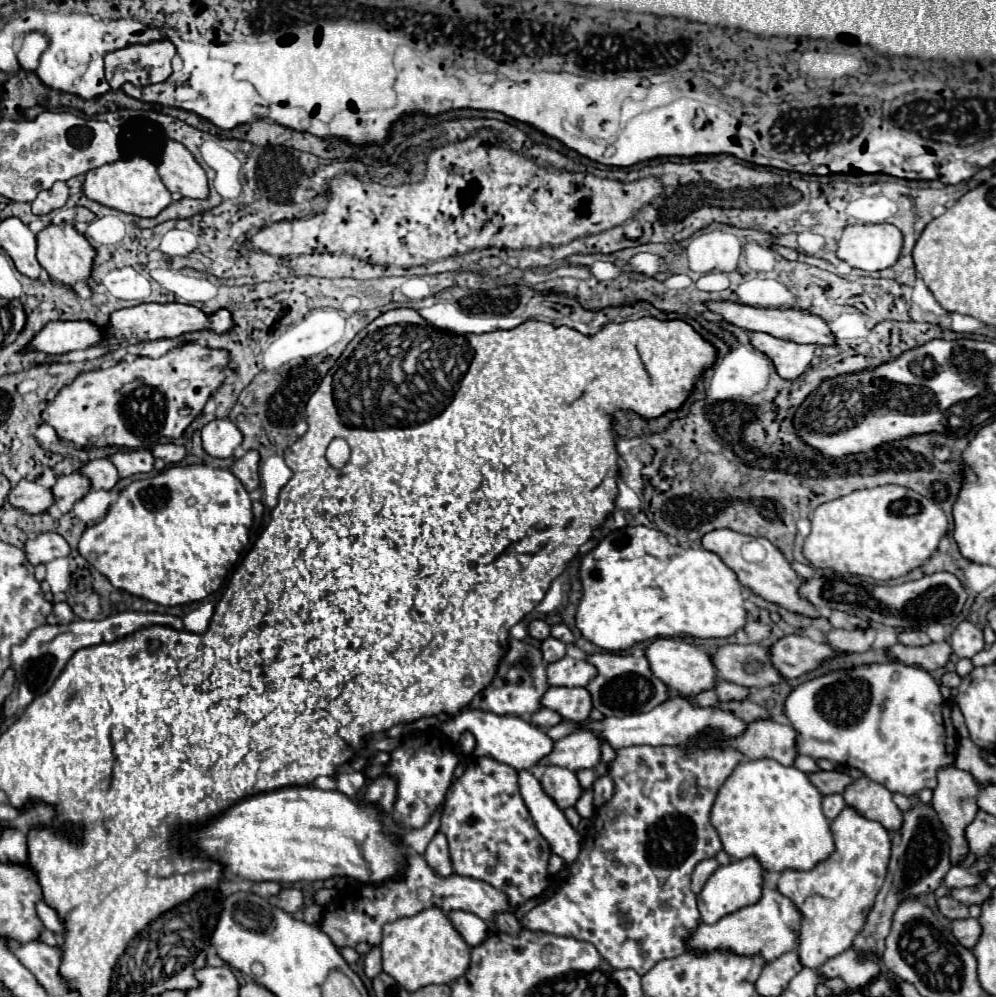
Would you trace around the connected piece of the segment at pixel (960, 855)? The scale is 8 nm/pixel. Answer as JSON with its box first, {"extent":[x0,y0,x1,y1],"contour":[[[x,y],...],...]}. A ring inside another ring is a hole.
{"extent":[933,768,979,866],"contour":[[[945,768],[943,772],[939,772],[939,784],[933,790],[933,810],[939,814],[939,820],[943,822],[943,828],[951,840],[951,864],[953,866],[961,866],[961,862],[969,856],[965,828],[971,824],[971,820],[975,820],[975,814],[979,812],[977,794],[979,794],[979,788],[969,772],[963,772],[959,768]]]}

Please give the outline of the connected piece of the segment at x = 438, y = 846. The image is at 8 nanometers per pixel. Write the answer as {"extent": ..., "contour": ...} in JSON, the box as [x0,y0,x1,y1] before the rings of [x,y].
{"extent":[425,832,455,878],"contour":[[[437,832],[435,838],[429,842],[429,846],[425,850],[425,860],[435,870],[437,876],[447,878],[447,876],[455,874],[453,862],[449,856],[449,848],[447,848],[447,838],[441,832]]]}

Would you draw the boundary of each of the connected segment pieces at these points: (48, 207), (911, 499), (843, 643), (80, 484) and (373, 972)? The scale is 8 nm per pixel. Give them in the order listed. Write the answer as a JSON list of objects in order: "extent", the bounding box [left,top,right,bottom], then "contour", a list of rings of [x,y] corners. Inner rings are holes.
[{"extent":[33,182,69,216],"contour":[[[59,182],[55,184],[51,190],[47,192],[39,192],[39,196],[33,200],[33,214],[37,216],[43,216],[43,214],[49,214],[57,208],[63,208],[69,200],[69,188],[65,182]]]},{"extent":[803,486,949,580],"contour":[[[879,486],[821,504],[813,512],[811,534],[805,540],[803,554],[815,568],[829,568],[841,574],[867,576],[873,580],[891,580],[923,566],[937,550],[939,538],[947,534],[947,526],[949,522],[945,512],[933,500],[927,500],[925,496],[903,486]]]},{"extent":[827,628,875,652],"contour":[[[875,628],[859,630],[859,632],[847,632],[847,630],[831,630],[827,634],[827,642],[841,650],[841,652],[867,652],[873,646],[875,640]]]},{"extent":[51,472,91,512],"contour":[[[73,472],[69,476],[59,476],[51,490],[55,496],[55,506],[61,512],[71,512],[73,504],[91,492],[91,480],[81,472]]]},{"extent":[365,946,383,978],"contour":[[[377,946],[371,948],[371,952],[365,956],[365,974],[367,978],[377,978],[383,972],[381,968],[381,950]]]}]

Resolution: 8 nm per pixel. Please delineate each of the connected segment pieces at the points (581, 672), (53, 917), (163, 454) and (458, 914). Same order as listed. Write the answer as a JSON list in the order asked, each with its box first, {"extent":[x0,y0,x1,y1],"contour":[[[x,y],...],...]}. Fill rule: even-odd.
[{"extent":[547,656,597,686],"contour":[[[565,656],[547,666],[547,678],[551,686],[587,686],[597,676],[597,668],[587,660],[573,660]]]},{"extent":[37,900,63,934],"contour":[[[43,900],[37,902],[37,914],[43,922],[43,926],[55,934],[63,934],[63,924],[59,924],[59,918],[57,918],[57,912],[53,908],[49,908]]]},{"extent":[153,444,187,464],"contour":[[[157,444],[153,448],[153,456],[161,458],[165,464],[179,464],[187,456],[187,448],[179,444]]]},{"extent":[447,910,489,946],"contour":[[[453,910],[453,912],[447,912],[451,924],[455,926],[455,930],[463,936],[463,940],[469,944],[469,946],[475,946],[475,944],[481,944],[487,936],[487,930],[489,926],[475,914],[471,912],[463,912],[463,910]]]}]

